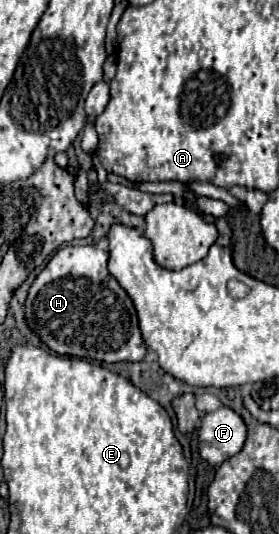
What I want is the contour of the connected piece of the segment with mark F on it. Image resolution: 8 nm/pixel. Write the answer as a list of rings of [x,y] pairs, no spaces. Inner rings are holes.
[[[220,407],[202,417],[200,425],[200,455],[210,465],[220,465],[236,455],[246,439],[246,425],[238,413]]]

